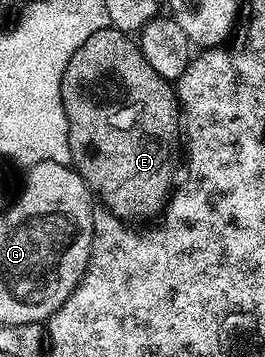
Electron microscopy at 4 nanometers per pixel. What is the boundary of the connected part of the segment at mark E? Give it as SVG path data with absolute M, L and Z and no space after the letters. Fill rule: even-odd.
M110 25L101 32L93 32L93 36L89 36L89 40L85 40L85 44L81 44L81 48L77 48L77 52L73 52L73 56L69 60L69 64L65 68L65 72L61 76L61 104L65 112L65 120L67 121L67 135L69 136L69 152L71 153L71 166L79 175L81 180L91 189L92 195L111 213L116 214L118 218L122 218L128 224L139 224L135 222L143 222L146 218L158 219L164 213L165 207L173 193L173 187L176 185L175 178L175 153L181 150L181 107L177 97L177 90L168 79L157 76L150 72L142 72L143 74L131 74L131 70L127 66L123 66L123 58L127 58L132 54L136 60L142 59L143 53L141 48L130 33L123 30L117 30Z

